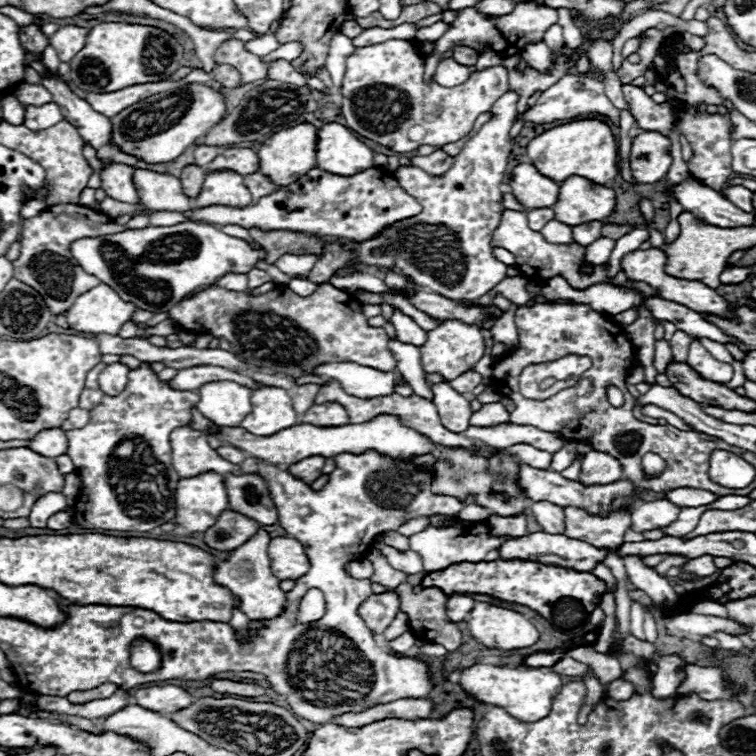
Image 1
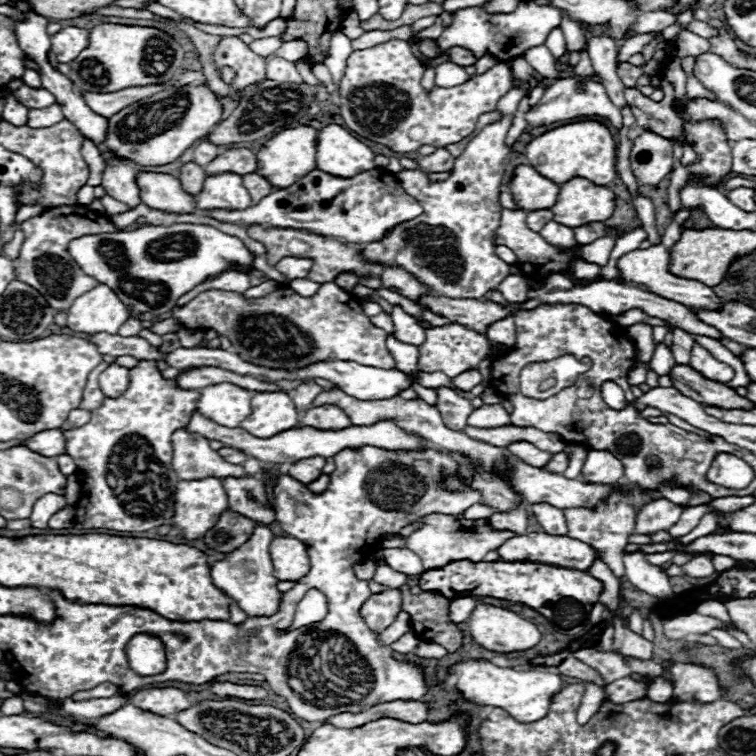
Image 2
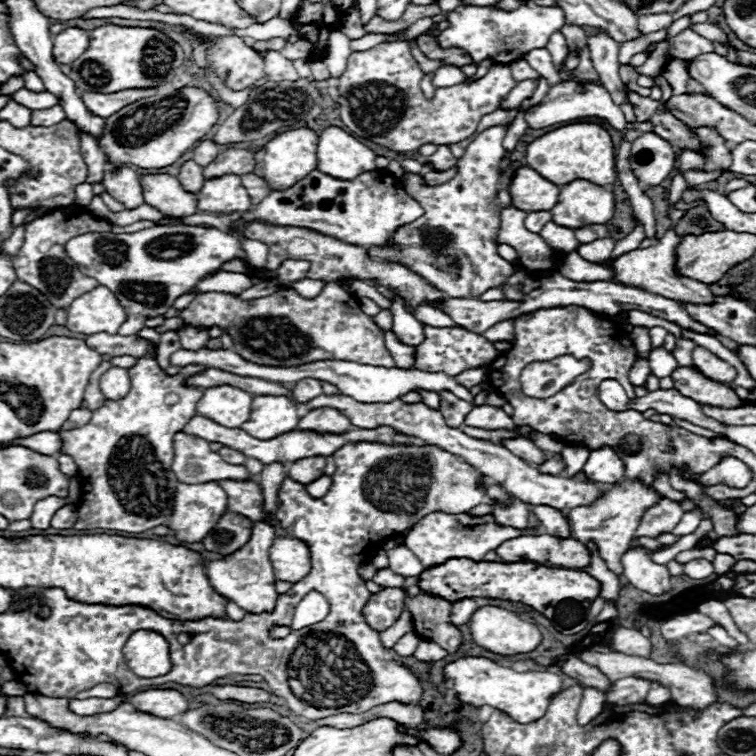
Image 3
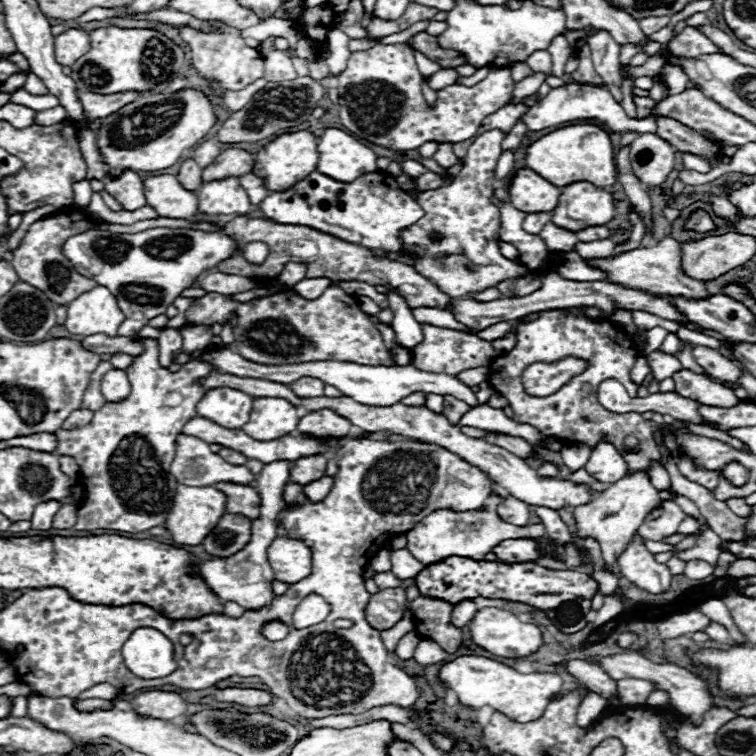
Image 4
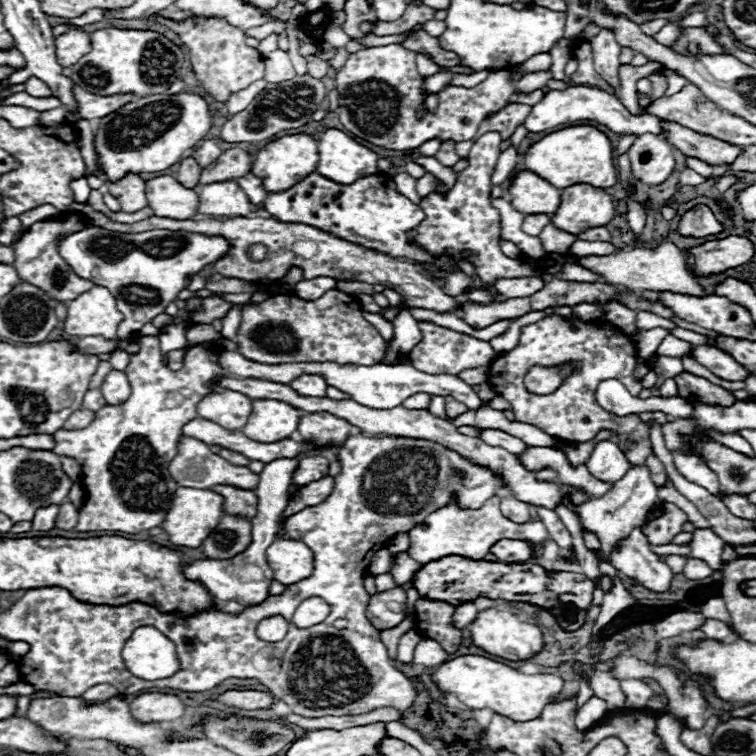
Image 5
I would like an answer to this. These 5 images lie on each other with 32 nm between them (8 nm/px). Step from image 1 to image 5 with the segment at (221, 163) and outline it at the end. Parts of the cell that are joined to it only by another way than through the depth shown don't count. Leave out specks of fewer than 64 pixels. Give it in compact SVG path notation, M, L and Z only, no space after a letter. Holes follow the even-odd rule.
M238 148L224 150L216 162L202 168L200 186L208 184L208 182L224 182L224 180L240 178L240 176L248 174L250 170L252 170L252 158L248 152L238 150Z

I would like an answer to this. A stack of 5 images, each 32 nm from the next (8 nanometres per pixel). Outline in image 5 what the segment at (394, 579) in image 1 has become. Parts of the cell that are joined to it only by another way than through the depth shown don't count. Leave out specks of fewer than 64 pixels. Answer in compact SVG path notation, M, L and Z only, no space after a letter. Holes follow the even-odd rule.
M386 572L386 574L378 574L378 576L374 576L374 580L376 580L376 588L378 588L378 592L384 592L384 590L390 590L390 588L396 586L396 582L394 582L394 578L392 578L390 572Z

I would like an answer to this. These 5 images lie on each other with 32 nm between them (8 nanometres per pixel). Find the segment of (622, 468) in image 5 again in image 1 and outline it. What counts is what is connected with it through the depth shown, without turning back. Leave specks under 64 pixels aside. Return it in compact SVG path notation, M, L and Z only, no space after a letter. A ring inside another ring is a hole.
M592 450L584 456L580 466L580 476L578 476L578 482L582 482L584 486L610 484L620 478L622 478L622 466L610 454Z

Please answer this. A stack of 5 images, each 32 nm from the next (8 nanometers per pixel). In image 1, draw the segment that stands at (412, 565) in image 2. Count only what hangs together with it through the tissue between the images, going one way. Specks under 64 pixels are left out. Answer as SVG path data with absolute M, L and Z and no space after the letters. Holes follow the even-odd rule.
M378 536L378 540L376 540L374 546L386 556L386 560L390 562L392 568L396 568L400 572L406 572L406 574L418 574L418 572L422 572L422 558L420 558L420 554L416 554L412 550L398 552L392 546L384 544L382 536Z

